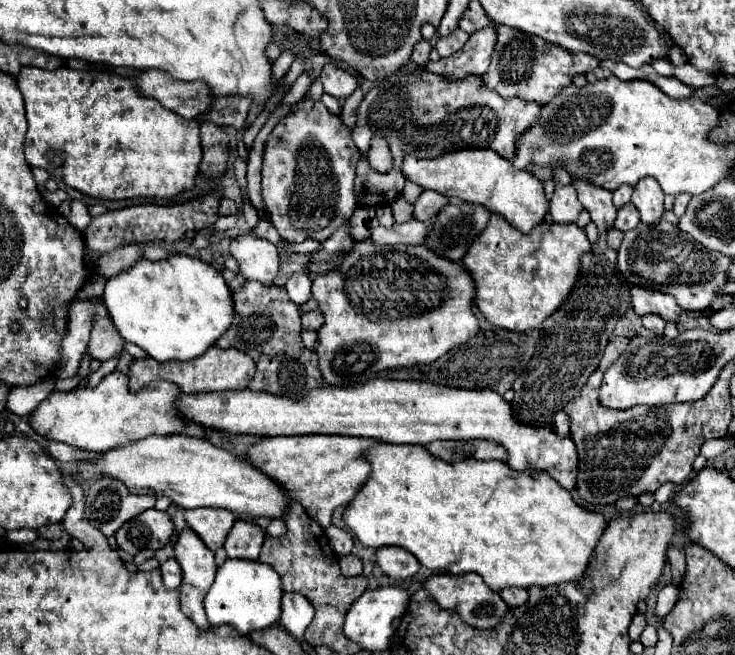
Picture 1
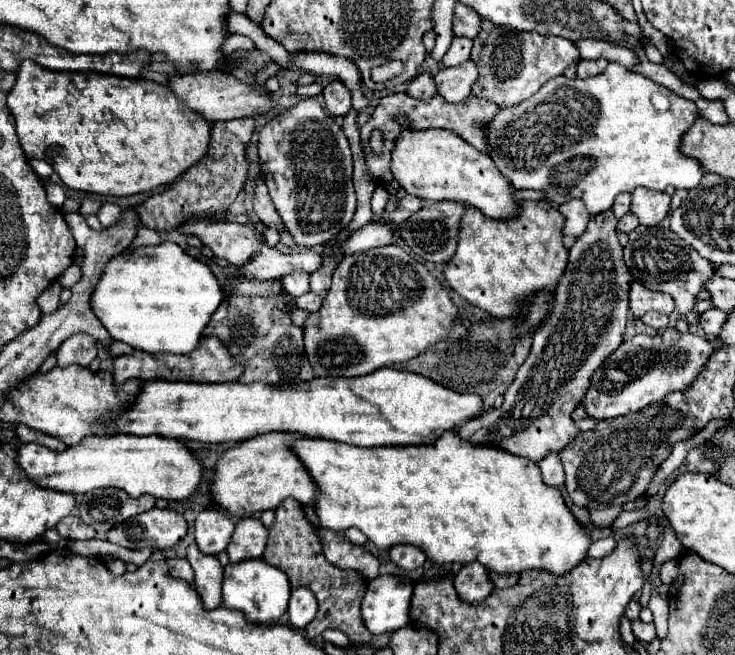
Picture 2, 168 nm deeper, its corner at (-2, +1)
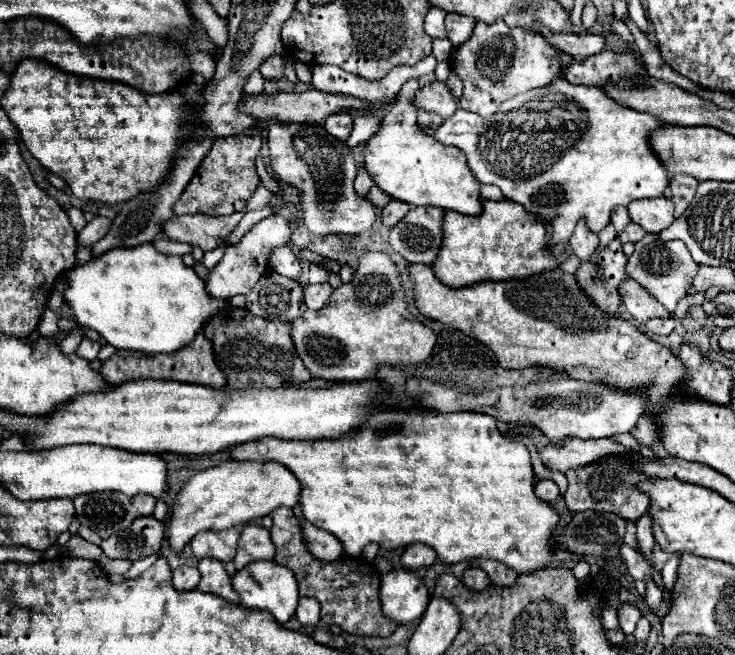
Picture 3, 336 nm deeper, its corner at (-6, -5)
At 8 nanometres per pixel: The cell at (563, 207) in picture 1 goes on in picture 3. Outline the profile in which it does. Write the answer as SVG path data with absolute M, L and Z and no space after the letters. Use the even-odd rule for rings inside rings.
M579 223L577 231L573 231L569 239L569 247L579 257L579 261L589 261L599 247L599 237L591 231L585 231L585 223Z

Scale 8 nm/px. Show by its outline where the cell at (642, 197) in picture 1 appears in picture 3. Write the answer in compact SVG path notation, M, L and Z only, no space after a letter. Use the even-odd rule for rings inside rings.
M669 197L639 199L629 203L629 217L647 233L659 233L673 223L673 201Z

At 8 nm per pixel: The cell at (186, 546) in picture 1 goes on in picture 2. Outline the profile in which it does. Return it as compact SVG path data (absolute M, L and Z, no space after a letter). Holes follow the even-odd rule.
M197 543L187 547L187 561L195 571L193 587L203 601L205 609L217 609L221 605L221 581L223 565L215 555L205 555L199 551Z

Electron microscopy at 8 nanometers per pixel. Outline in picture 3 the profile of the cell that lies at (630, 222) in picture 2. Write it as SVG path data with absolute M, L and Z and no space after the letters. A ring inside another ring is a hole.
M629 223L629 225L619 233L619 237L621 237L623 243L637 243L637 241L641 241L641 239L645 237L645 229L639 227L639 225L635 225L635 223Z

